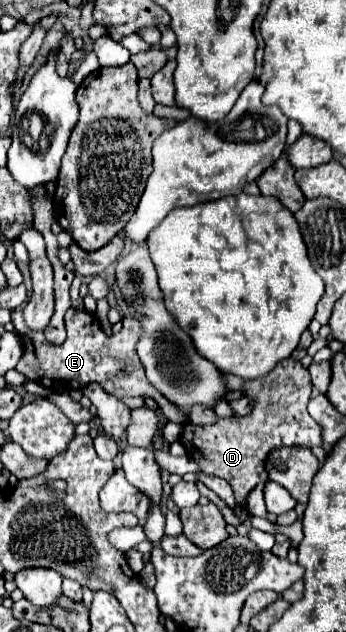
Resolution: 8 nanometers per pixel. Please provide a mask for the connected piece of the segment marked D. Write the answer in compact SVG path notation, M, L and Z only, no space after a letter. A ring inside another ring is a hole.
M287 358L263 378L247 380L243 384L243 392L255 400L255 408L249 416L219 418L211 426L185 424L181 434L183 446L205 474L219 476L231 484L235 498L239 500L239 508L235 510L239 520L245 522L249 518L245 496L259 482L267 482L263 462L275 446L321 446L321 426L307 412L311 390L313 386L309 372L301 366L299 360Z

